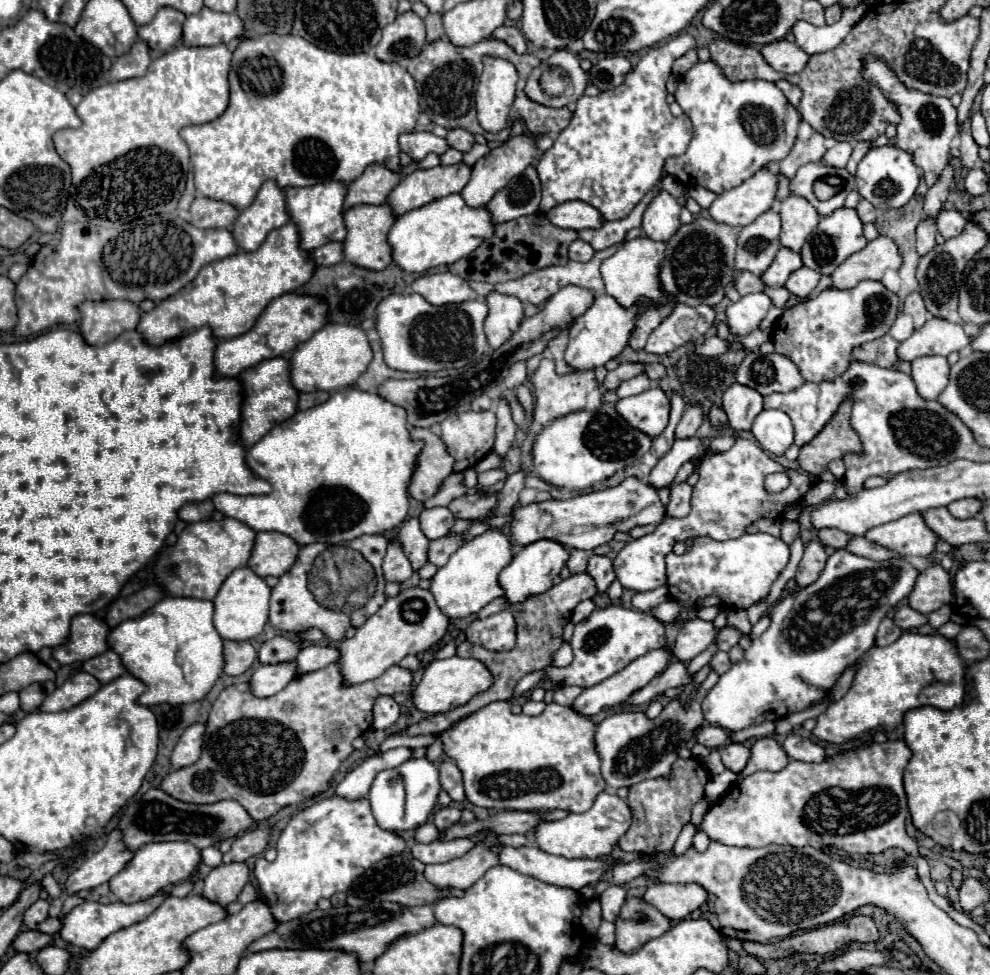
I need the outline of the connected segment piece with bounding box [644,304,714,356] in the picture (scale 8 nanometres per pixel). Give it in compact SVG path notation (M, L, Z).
M676 304L672 316L664 320L648 338L644 350L650 354L668 354L688 342L696 342L714 324L714 310L710 306Z

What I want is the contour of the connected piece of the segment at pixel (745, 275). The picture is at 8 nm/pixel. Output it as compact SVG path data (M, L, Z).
M740 272L736 278L734 278L734 286L736 290L746 296L750 292L762 292L764 290L764 284L758 276L754 276L752 272Z

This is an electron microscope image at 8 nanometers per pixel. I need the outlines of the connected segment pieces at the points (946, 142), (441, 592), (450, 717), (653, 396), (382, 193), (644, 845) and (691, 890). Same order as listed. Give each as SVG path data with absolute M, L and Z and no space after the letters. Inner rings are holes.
M870 54L870 56L864 58L862 76L870 84L878 86L884 92L884 96L888 96L888 102L894 104L896 110L900 112L902 120L896 126L896 136L890 140L890 144L900 148L900 150L906 150L914 158L914 164L918 168L922 168L926 184L932 186L938 180L942 168L948 164L950 142L958 134L956 108L952 106L952 102L948 98L928 96L928 94L922 94L922 92L904 88L904 84L900 84L900 80L896 80L896 74L892 72L892 66L880 56Z
M488 530L482 536L462 544L450 560L438 568L430 582L430 592L438 604L438 608L448 618L468 618L478 614L488 602L502 596L502 588L498 586L498 574L512 560L512 544L510 538L500 530Z
M582 572L582 574L574 574L566 580L562 580L560 584L552 586L548 592L544 594L538 594L538 596L530 596L528 600L520 602L520 604L512 604L510 606L510 612L514 614L516 618L516 634L518 634L518 642L514 646L514 650L510 652L492 652L492 650L486 650L482 646L476 646L476 644L470 644L468 640L460 642L458 644L458 650L456 650L456 656L460 658L474 658L474 660L480 660L488 672L492 672L494 676L494 684L492 688L488 688L488 692L480 692L476 694L468 704L460 706L460 708L454 708L446 714L434 714L434 716L428 716L424 720L420 720L418 724L412 724L408 726L404 732L400 734L408 734L408 736L418 736L418 734L440 734L444 730L448 730L452 724L460 722L462 718L466 718L468 714L474 714L478 712L480 708L484 708L486 704L490 702L496 702L496 700L510 700L512 698L512 692L514 692L514 686L518 684L518 680L530 672L536 672L536 670L542 670L542 668L548 668L552 664L552 654L564 644L564 638L562 638L562 630L564 626L568 624L570 616L572 616L572 610L576 608L578 602L582 600L588 600L588 598L594 598L596 596L596 586L594 586L594 580Z
M650 388L642 394L618 400L616 412L624 416L632 428L640 428L640 432L654 438L662 434L668 424L670 400L660 388Z
M370 164L362 176L348 184L344 210L358 206L358 204L384 204L388 194L398 186L400 174L392 172L380 164Z
M694 758L688 760L676 760L672 764L672 776L670 778L656 778L656 780L642 780L640 784L630 786L628 804L632 808L634 820L628 832L620 838L620 848L626 852L638 852L638 854L658 854L672 850L682 826L690 820L692 806L704 798L704 786L710 780L708 770Z
M652 884L644 900L656 906L672 922L680 922L708 900L708 892L700 884Z

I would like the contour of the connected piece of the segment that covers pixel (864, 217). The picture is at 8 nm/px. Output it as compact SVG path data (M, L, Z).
M864 198L858 202L856 212L858 212L858 216L860 216L860 220L862 220L864 224L868 224L868 222L874 222L874 220L876 220L876 208L874 208L868 200L864 200Z

